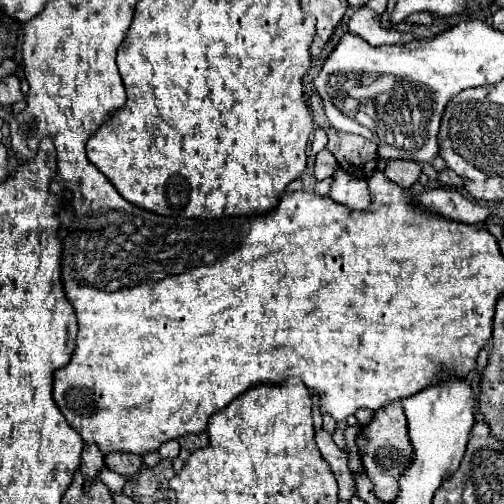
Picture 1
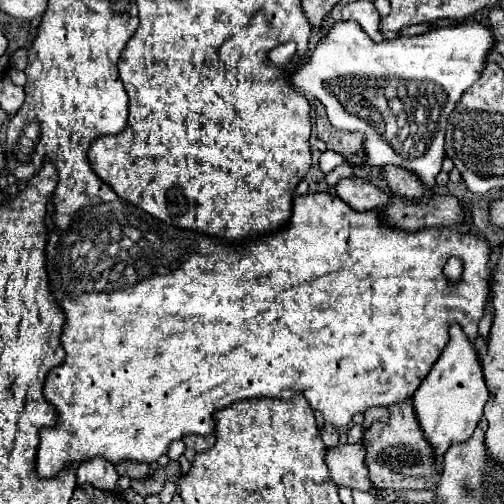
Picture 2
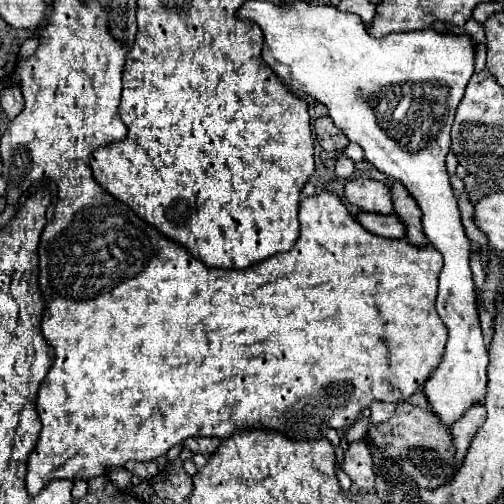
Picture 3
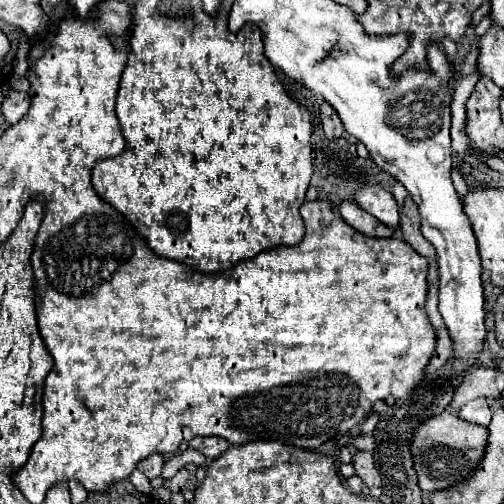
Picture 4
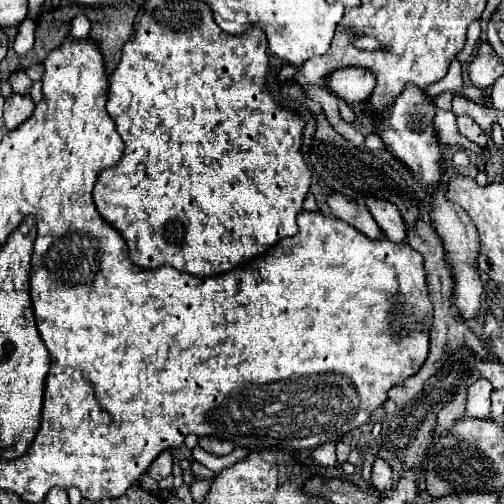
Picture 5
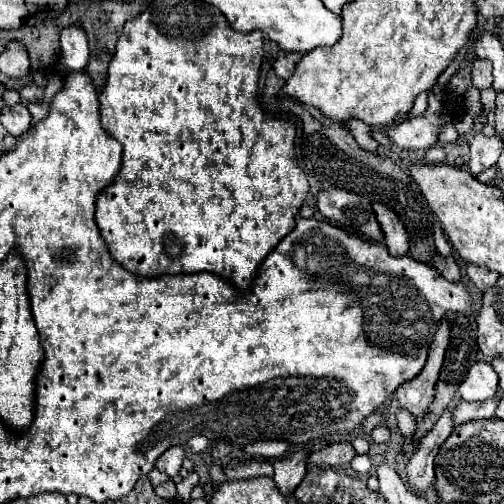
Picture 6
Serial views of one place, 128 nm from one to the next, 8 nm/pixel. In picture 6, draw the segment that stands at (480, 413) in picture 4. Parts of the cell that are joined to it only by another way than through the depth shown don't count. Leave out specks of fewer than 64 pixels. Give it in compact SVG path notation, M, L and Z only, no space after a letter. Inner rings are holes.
M486 362L472 364L466 380L460 384L458 390L460 390L462 398L468 402L482 402L482 400L492 398L498 390L498 380L496 380L494 368Z

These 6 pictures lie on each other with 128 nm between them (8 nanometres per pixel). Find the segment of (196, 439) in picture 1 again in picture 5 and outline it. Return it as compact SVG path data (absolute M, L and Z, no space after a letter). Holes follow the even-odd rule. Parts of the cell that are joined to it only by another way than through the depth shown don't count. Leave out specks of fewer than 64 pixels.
M200 438L198 446L210 454L228 454L234 450L234 444L228 440L218 440L218 438Z

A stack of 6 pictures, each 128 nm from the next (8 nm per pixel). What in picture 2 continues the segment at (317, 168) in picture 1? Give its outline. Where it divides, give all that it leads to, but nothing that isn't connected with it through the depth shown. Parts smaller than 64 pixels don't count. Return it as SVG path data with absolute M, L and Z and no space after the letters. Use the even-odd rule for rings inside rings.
M326 150L326 152L322 152L322 156L320 156L320 170L324 172L324 174L328 174L328 172L332 172L336 166L340 166L340 164L344 164L344 158L338 154L338 152L332 152L332 150Z

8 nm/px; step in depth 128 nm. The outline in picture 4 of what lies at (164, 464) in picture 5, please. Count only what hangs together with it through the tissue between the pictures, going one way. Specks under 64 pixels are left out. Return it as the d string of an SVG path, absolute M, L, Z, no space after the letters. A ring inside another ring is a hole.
M152 454L152 456L144 458L144 460L140 460L136 468L138 468L148 480L152 480L152 478L160 476L160 472L162 472L162 464L164 464L164 458L162 458L160 454Z

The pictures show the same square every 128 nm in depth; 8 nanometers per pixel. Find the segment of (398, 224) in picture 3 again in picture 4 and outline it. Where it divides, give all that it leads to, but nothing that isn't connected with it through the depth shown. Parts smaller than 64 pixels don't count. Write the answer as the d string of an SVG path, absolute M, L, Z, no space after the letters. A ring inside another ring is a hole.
M344 200L340 204L340 214L352 228L356 228L358 232L368 234L372 238L390 238L394 234L392 228L388 228L386 224L382 224L380 220L376 220L374 216L370 216L368 212L364 212L358 204L354 204L350 200Z

